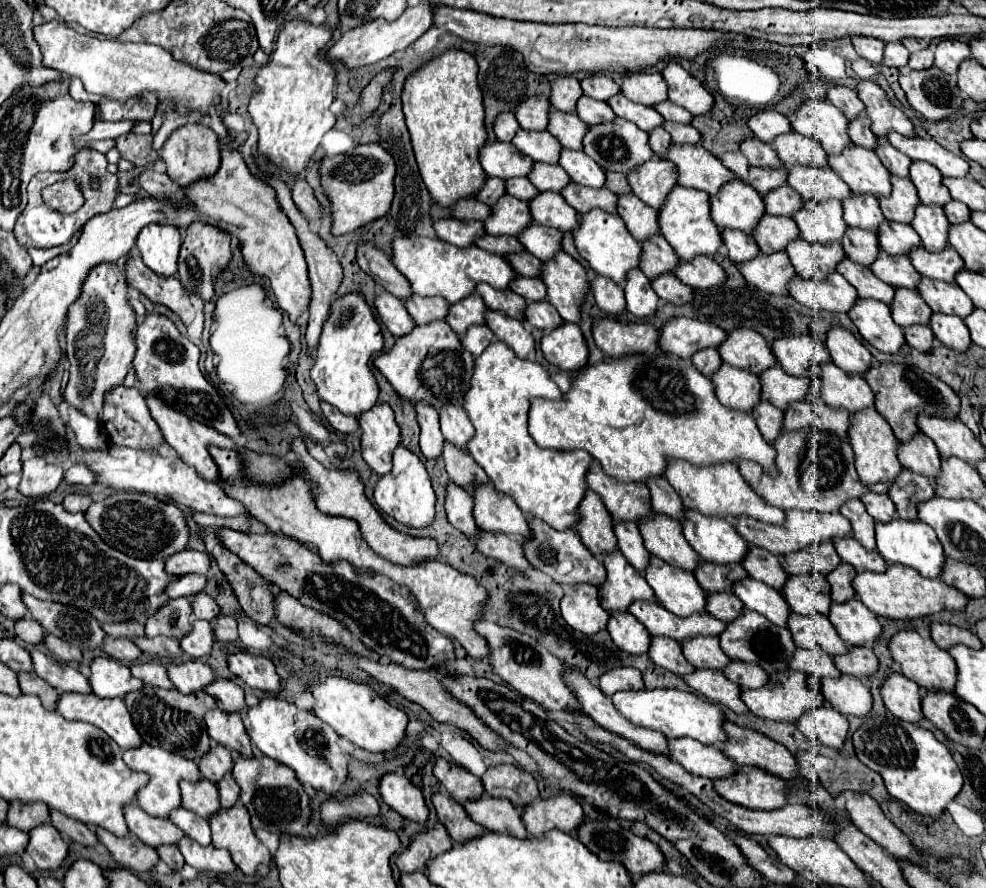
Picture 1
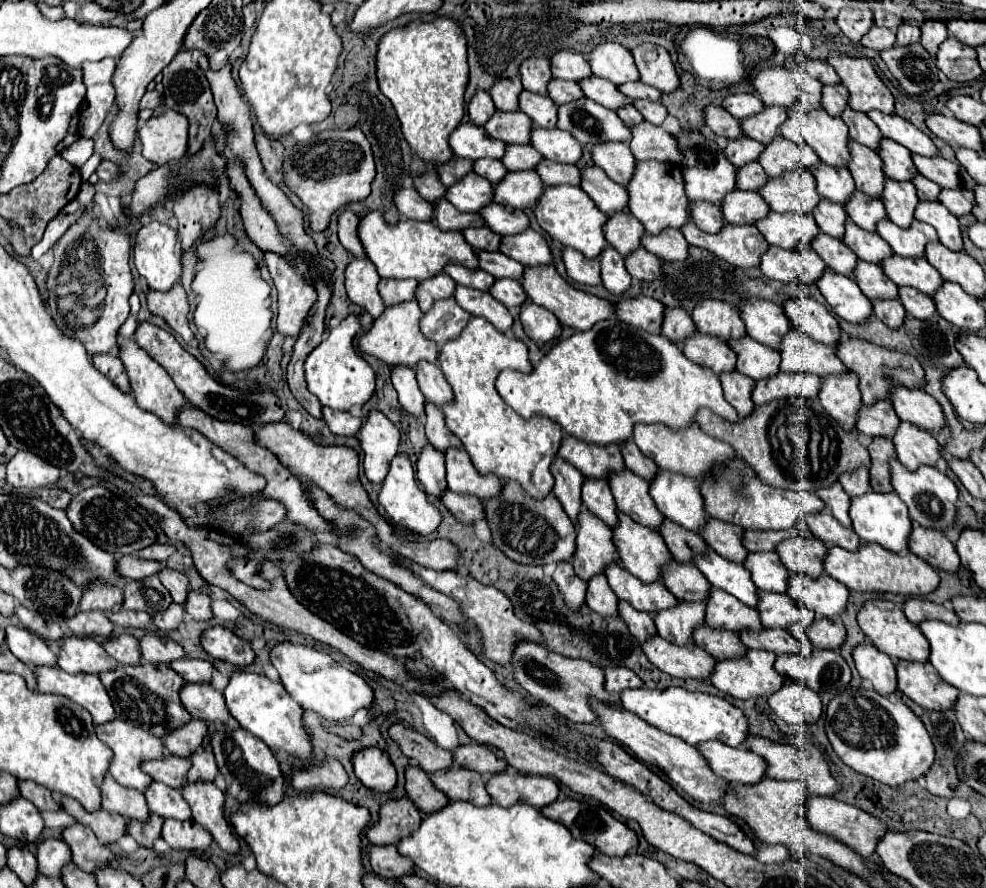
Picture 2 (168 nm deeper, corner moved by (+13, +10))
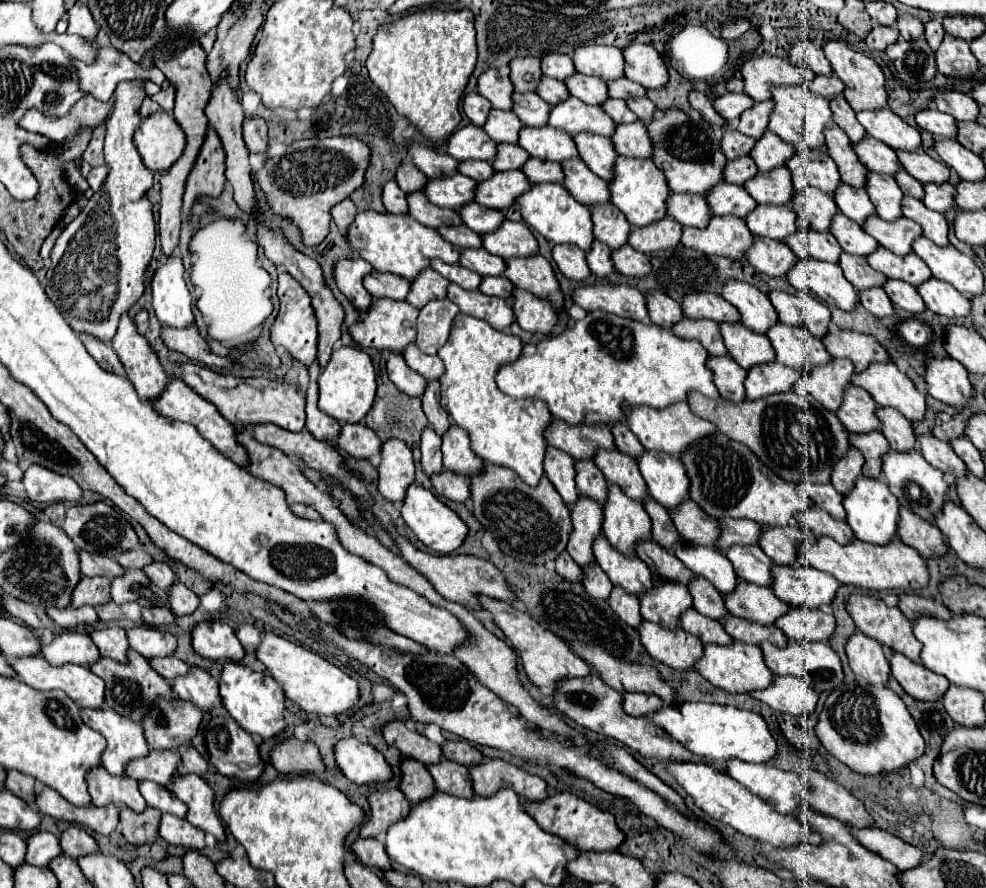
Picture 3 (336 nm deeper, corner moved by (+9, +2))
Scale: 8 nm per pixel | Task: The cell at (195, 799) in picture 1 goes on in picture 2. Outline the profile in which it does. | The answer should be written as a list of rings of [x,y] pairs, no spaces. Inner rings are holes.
[[[166,753],[162,759],[152,759],[142,763],[142,771],[148,773],[154,781],[166,783],[174,789],[180,789],[186,783],[186,773],[190,769],[190,761],[186,757],[174,757]]]

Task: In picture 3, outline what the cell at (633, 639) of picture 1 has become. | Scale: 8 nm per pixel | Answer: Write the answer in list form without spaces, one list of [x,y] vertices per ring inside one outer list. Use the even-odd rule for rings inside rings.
[[[592,563],[592,565],[584,567],[582,571],[584,571],[582,585],[584,585],[586,593],[590,593],[590,597],[594,597],[594,599],[608,601],[614,585],[606,577],[606,573],[602,573],[602,569],[598,569],[598,563]]]

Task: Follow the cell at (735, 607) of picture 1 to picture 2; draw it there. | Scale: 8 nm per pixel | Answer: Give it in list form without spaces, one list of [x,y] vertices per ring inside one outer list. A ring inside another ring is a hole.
[[[670,561],[664,565],[662,583],[670,593],[674,593],[676,599],[684,601],[706,601],[712,587],[694,565],[678,561]]]

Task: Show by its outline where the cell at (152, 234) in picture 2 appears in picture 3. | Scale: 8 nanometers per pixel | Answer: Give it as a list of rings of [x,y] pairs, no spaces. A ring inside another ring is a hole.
[[[166,257],[154,271],[152,281],[152,307],[162,325],[186,327],[194,323],[190,311],[190,291],[184,281],[182,257]]]

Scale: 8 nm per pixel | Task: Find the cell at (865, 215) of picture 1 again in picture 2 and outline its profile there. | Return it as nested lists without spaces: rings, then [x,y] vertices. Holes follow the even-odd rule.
[[[818,163],[810,167],[810,173],[816,179],[816,191],[820,197],[826,197],[840,205],[844,205],[850,199],[854,191],[854,181],[848,167],[832,167],[826,163]]]

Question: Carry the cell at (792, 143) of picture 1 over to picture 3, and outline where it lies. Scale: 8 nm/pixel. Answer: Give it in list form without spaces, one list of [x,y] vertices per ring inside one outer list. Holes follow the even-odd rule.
[[[764,101],[764,103],[756,103],[752,109],[744,111],[742,117],[740,117],[740,123],[738,123],[738,131],[742,135],[748,135],[752,139],[760,139],[768,127],[768,121],[770,121],[770,113],[774,109],[774,103],[772,101]]]

